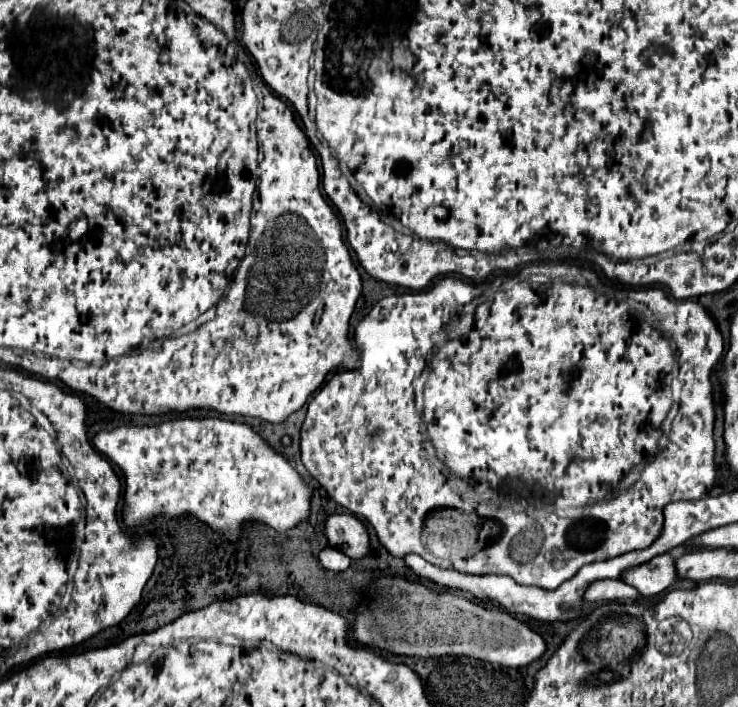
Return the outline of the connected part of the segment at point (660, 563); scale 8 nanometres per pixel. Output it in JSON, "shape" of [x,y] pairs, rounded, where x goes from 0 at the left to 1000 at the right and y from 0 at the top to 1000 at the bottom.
{"shape":[[[907,782],[890,785],[879,796],[871,796],[869,802],[858,802],[858,808],[850,808],[847,813],[841,813],[841,819],[850,827],[860,830],[871,844],[893,842],[917,822],[912,788]]]}

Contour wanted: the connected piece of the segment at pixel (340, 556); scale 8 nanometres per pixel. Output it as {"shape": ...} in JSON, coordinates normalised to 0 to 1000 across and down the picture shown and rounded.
{"shape":[[[440,774],[435,782],[432,782],[432,793],[440,805],[446,808],[467,808],[473,799],[476,799],[476,791],[465,782],[465,779],[457,779],[454,774]]]}

